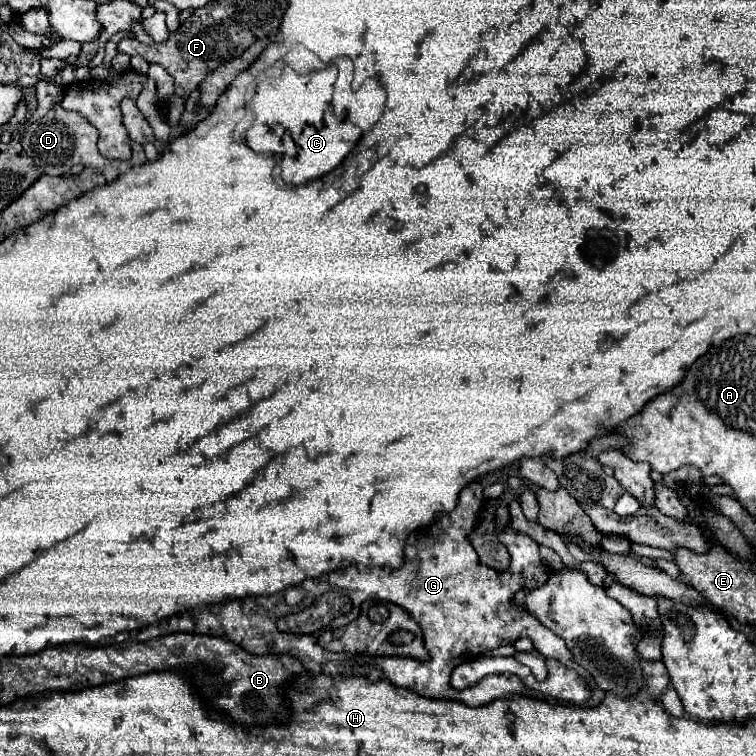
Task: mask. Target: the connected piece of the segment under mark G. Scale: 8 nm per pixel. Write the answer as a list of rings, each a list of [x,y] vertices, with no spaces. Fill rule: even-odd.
[[[471,483],[467,485],[465,491],[461,491],[459,495],[459,503],[457,507],[443,515],[437,523],[433,523],[431,527],[427,529],[437,529],[437,537],[431,533],[423,539],[413,539],[417,541],[417,545],[409,547],[411,553],[405,555],[405,563],[403,567],[399,569],[391,569],[391,567],[363,567],[363,565],[353,565],[353,567],[345,567],[345,569],[339,569],[339,571],[333,571],[313,583],[305,581],[303,587],[319,587],[321,583],[327,585],[327,589],[345,589],[349,599],[353,601],[353,617],[357,617],[359,613],[359,605],[363,601],[391,601],[399,607],[403,607],[413,619],[417,619],[417,625],[421,627],[423,635],[425,635],[425,649],[429,651],[429,661],[427,663],[421,663],[417,659],[411,659],[411,663],[405,663],[405,665],[395,665],[395,657],[387,659],[387,661],[379,661],[381,663],[381,669],[385,671],[387,679],[397,685],[397,687],[407,687],[419,695],[427,695],[431,699],[457,699],[457,701],[463,701],[467,705],[487,705],[491,699],[499,699],[501,695],[509,695],[509,693],[517,693],[515,687],[511,687],[511,683],[494,683],[494,675],[489,675],[479,681],[479,685],[475,687],[469,687],[465,691],[457,691],[451,687],[449,683],[449,677],[451,677],[451,671],[459,665],[459,663],[465,663],[465,661],[471,661],[475,657],[479,657],[481,653],[489,651],[489,649],[495,649],[499,645],[513,644],[519,638],[529,637],[533,646],[541,655],[546,659],[555,658],[559,659],[565,667],[569,669],[575,669],[579,675],[584,676],[587,683],[593,689],[591,693],[591,699],[585,703],[587,707],[597,707],[605,697],[605,691],[599,689],[597,685],[592,681],[587,671],[573,659],[571,651],[567,649],[565,641],[555,635],[551,629],[547,629],[545,625],[539,623],[537,617],[533,617],[531,613],[527,613],[523,607],[515,605],[513,603],[513,595],[519,591],[519,589],[535,589],[539,585],[543,585],[545,581],[549,579],[551,570],[549,567],[545,567],[541,563],[541,557],[539,557],[539,545],[535,541],[531,541],[529,537],[525,537],[523,533],[515,533],[513,529],[507,529],[505,533],[501,533],[499,540],[503,543],[510,554],[511,561],[509,569],[507,571],[495,571],[491,567],[485,567],[479,563],[479,557],[469,541],[469,535],[473,533],[473,529],[477,527],[477,521],[479,521],[479,511],[481,511],[481,503],[483,503],[483,487],[481,483]]]

